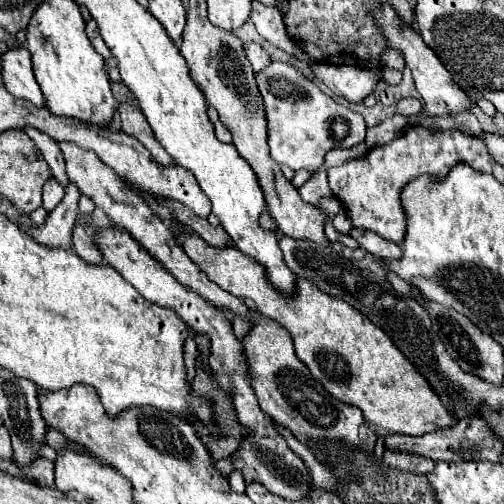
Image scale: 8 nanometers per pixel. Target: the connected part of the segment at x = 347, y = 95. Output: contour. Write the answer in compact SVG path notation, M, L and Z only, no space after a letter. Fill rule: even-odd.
M330 63L312 65L312 71L328 89L332 89L338 97L344 97L350 103L360 103L368 95L372 95L382 77L382 69L368 71L368 67L346 67Z

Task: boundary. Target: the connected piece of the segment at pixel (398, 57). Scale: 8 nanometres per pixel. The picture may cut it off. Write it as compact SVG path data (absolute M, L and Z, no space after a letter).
M386 49L384 55L380 57L380 65L382 65L382 67L388 67L388 69L404 71L404 57L402 57L402 53L396 51L396 49Z

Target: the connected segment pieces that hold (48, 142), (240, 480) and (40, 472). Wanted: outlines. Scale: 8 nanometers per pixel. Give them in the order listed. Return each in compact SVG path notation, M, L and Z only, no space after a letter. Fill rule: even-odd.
M26 127L26 135L38 145L38 149L40 149L44 161L50 165L52 175L54 175L62 185L66 185L66 183L68 183L68 175L66 175L66 167L64 167L64 155L62 155L58 143L56 143L50 135L44 135L44 133L40 133L40 131L32 129L32 127L30 127L30 129Z
M232 471L228 480L233 491L240 494L246 493L246 482L244 482L245 480L239 471Z
M38 457L36 463L32 463L32 481L44 487L54 487L54 463Z

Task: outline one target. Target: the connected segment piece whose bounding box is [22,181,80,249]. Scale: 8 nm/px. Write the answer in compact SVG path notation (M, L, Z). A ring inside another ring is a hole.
M70 181L66 185L64 199L54 207L46 223L38 229L28 229L28 227L22 229L28 235L32 235L38 243L50 249L72 249L72 229L78 215L78 199L80 199L80 189Z

